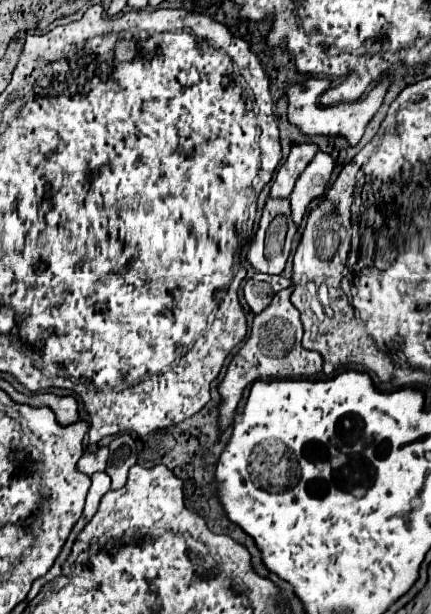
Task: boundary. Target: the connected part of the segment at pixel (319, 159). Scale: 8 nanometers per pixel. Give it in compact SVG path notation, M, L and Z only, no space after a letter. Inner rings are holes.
M319 151L313 157L313 161L305 167L305 171L299 175L299 179L295 183L295 189L289 197L291 199L291 209L293 209L293 221L297 225L301 223L309 203L325 191L333 169L335 169L335 159L329 153Z

